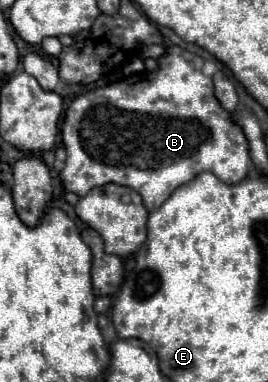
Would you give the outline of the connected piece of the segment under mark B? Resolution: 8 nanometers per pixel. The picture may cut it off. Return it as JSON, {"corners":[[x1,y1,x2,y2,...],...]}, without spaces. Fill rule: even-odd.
{"corners":[[171,46,167,56,159,60,159,70,141,72,137,78,123,78,113,84,87,90,79,94,67,108,61,126,63,146,67,150,67,162,61,170,63,186,85,196,91,188,109,182,129,186,143,196,143,204,149,212,159,208,171,192,191,182,199,172,213,172,227,184,237,184,249,174,249,148,247,140,237,124,233,124,231,113,227,112,213,92,213,80,201,72,203,58,193,52]]}

